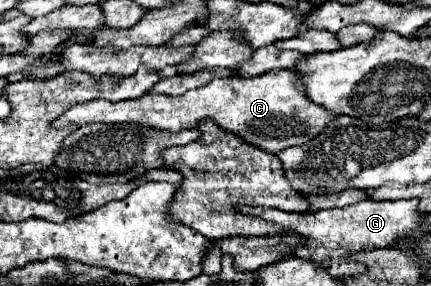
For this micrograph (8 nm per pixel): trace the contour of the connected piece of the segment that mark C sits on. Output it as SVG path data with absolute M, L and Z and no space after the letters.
M276 68L272 72L266 72L256 78L214 78L210 84L190 90L182 96L166 96L158 92L148 92L142 98L134 100L122 100L122 102L108 102L108 100L94 100L84 102L80 106L72 106L68 112L60 116L60 120L54 122L56 128L62 128L70 122L84 126L92 122L104 122L104 124L122 124L122 122L134 122L142 126L154 126L170 132L178 132L182 128L198 128L198 124L204 118L214 118L220 128L226 128L228 132L244 138L250 144L256 144L258 148L278 154L284 148L290 146L304 146L312 142L334 118L334 114L328 114L326 108L320 108L320 104L312 104L308 96L304 94L304 80L302 72L296 72L292 68Z

